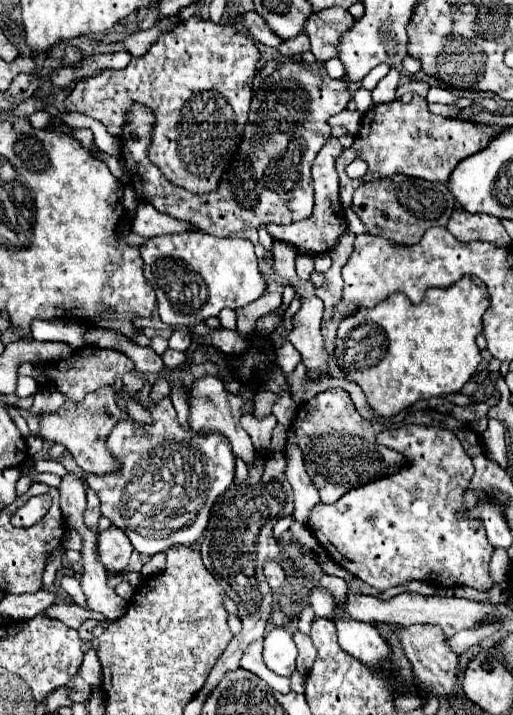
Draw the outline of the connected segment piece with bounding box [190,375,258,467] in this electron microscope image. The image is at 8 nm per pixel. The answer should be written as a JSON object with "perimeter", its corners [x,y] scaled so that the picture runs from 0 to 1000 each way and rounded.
{"perimeter":[[[402,524],[402,527],[394,527],[394,530],[386,530],[386,533],[378,536],[370,552],[374,552],[374,561],[370,561],[370,600],[374,600],[378,606],[394,606],[394,608],[398,608],[398,606],[402,606],[402,608],[405,608],[405,606],[429,606],[429,608],[437,608],[437,611],[452,620],[456,636],[460,636],[464,642],[472,642],[483,653],[499,650],[499,642],[503,642],[499,628],[495,628],[487,611],[483,611],[483,606],[480,606],[480,603],[472,600],[472,594],[468,594],[472,561],[495,555],[495,547],[472,541],[472,550],[468,550],[468,552],[452,552],[452,550],[444,550],[444,547],[437,544],[437,536],[433,536],[429,530]]]}

